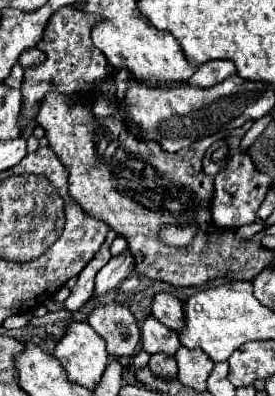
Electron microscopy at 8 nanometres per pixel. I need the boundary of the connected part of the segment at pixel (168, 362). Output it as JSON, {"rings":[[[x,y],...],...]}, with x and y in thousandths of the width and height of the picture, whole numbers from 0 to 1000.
{"rings":[[[564,891],[564,896],[549,896],[542,927],[549,927],[549,937],[556,937],[578,957],[622,957],[622,952],[636,952],[636,942],[644,942],[644,912],[636,912],[636,902],[615,902],[615,896],[600,896],[600,891]]]}

